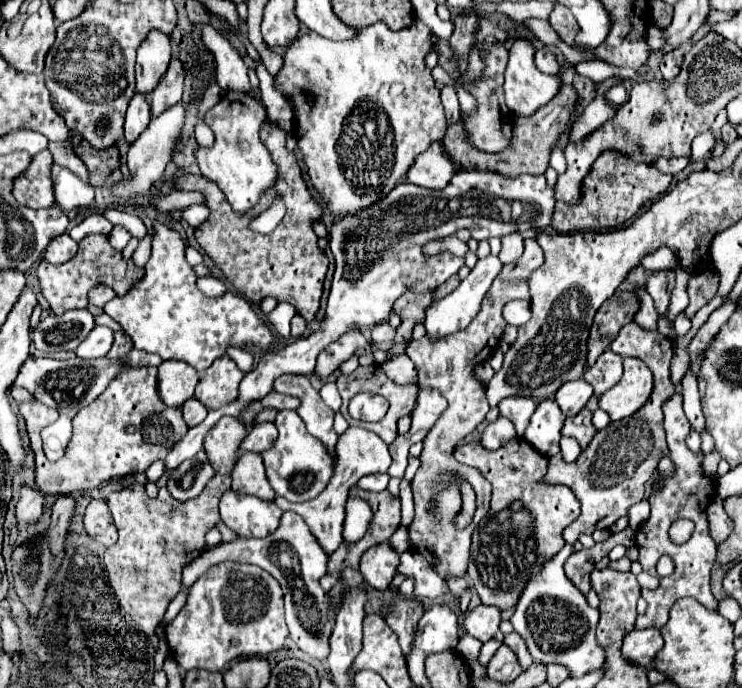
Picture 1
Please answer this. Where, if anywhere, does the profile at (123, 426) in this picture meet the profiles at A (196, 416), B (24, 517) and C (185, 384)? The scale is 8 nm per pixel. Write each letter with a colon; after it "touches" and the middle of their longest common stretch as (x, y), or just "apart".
A: touches (183, 418)
B: touches (40, 492)
C: touches (159, 394)

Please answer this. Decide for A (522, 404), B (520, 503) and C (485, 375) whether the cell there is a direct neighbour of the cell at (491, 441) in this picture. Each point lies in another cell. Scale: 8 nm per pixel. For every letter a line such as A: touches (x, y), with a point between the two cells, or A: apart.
A: touches (512, 423)
B: touches (498, 447)
C: apart

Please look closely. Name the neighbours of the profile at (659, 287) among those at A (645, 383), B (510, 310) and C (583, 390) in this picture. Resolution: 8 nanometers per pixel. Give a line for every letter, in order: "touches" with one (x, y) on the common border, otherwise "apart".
A: apart
B: apart
C: apart

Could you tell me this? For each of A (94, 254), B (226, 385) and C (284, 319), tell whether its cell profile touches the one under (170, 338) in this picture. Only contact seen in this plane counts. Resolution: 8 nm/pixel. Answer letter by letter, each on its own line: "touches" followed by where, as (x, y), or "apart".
A: touches (134, 285)
B: touches (217, 358)
C: touches (270, 325)

